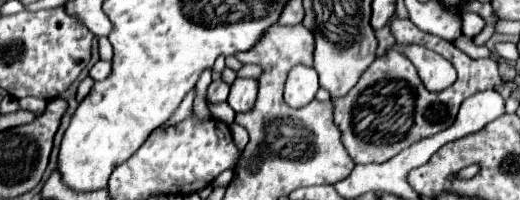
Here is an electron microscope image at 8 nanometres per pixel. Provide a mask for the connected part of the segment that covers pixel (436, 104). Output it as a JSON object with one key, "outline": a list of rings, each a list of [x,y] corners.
{"outline":[[[392,19],[390,31],[396,39],[396,45],[422,45],[434,49],[442,57],[446,57],[454,69],[458,71],[458,79],[454,85],[440,93],[430,93],[424,89],[414,65],[400,51],[388,51],[364,71],[356,87],[342,99],[334,101],[334,123],[342,131],[342,143],[354,163],[384,163],[398,155],[402,149],[422,141],[422,137],[432,137],[448,129],[458,115],[458,105],[470,93],[496,89],[504,81],[500,77],[498,61],[494,59],[472,59],[464,51],[460,51],[454,43],[420,31],[410,19]]]}

